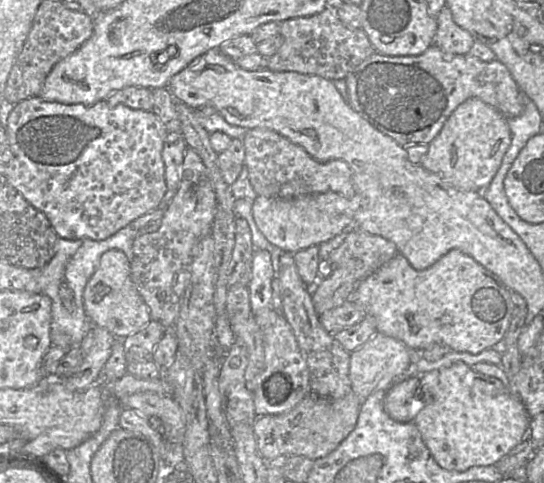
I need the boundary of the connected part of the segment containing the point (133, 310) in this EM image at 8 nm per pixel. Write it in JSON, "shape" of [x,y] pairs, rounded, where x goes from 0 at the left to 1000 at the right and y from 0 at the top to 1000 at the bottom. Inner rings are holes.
{"shape":[[[221,518],[188,526],[178,559],[154,598],[153,629],[171,675],[195,681],[221,704],[256,687],[278,665],[274,640],[243,582],[239,540]]]}

